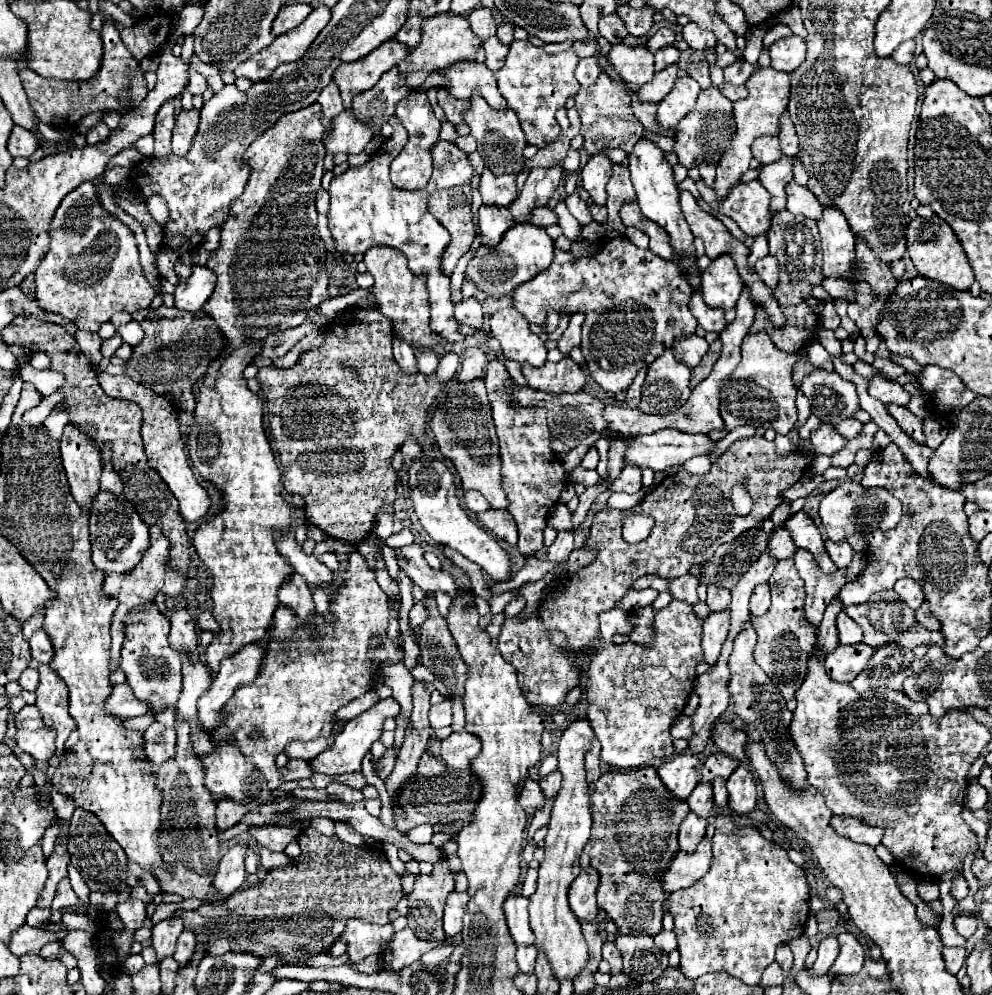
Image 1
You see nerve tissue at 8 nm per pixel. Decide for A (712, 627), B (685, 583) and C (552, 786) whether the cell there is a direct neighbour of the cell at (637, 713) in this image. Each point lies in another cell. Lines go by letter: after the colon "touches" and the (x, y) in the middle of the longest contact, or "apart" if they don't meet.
A: touches (701, 642)
B: touches (683, 601)
C: apart

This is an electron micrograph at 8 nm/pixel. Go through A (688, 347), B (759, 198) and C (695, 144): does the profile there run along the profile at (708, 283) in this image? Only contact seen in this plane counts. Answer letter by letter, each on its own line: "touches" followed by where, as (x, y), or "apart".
A: apart
B: apart
C: apart

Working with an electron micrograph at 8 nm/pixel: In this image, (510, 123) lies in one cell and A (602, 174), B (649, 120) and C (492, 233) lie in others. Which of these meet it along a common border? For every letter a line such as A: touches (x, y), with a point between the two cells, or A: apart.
A: apart
B: apart
C: apart

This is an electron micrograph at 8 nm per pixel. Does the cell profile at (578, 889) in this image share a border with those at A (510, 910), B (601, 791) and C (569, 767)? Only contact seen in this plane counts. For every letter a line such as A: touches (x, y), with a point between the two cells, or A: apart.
A: apart
B: touches (598, 883)
C: touches (568, 899)

